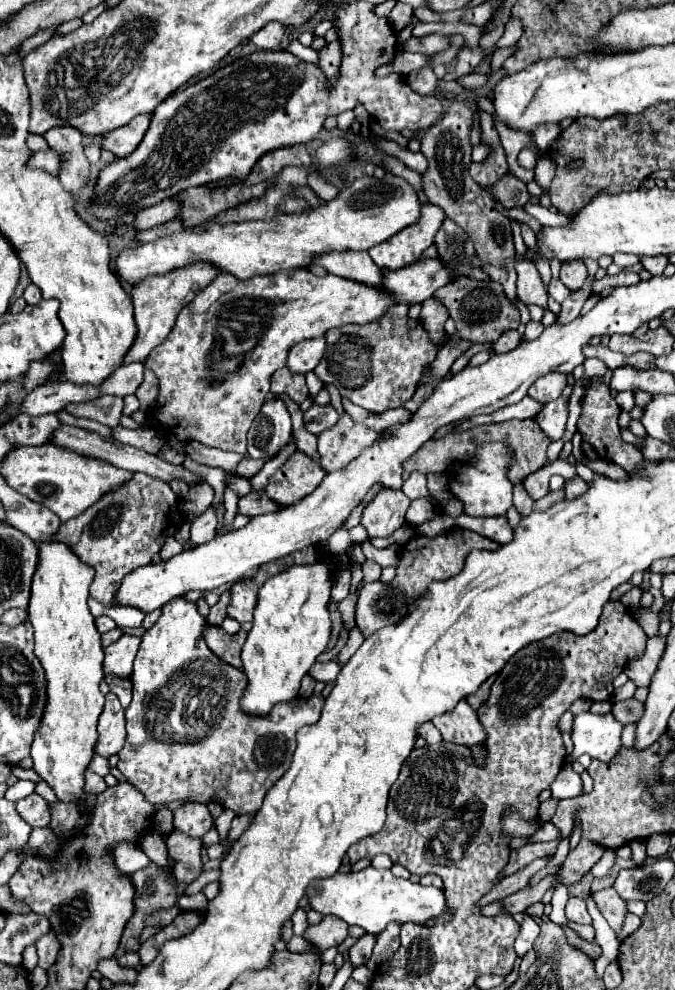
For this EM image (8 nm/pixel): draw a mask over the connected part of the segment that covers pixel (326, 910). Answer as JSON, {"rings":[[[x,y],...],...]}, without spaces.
{"rings":[[[367,867],[359,873],[335,873],[333,877],[319,879],[311,883],[307,889],[311,907],[323,915],[335,915],[343,919],[347,925],[359,925],[367,933],[381,933],[391,921],[403,923],[417,923],[425,925],[429,919],[443,917],[447,909],[445,889],[425,887],[421,883],[411,883],[407,879],[395,877],[391,871]]]}

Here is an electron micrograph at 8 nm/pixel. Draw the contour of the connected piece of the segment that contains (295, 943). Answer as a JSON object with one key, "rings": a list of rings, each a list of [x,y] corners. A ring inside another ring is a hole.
{"rings":[[[293,935],[293,939],[287,943],[287,949],[295,951],[295,953],[307,953],[307,951],[315,951],[315,945],[309,943],[305,937]]]}

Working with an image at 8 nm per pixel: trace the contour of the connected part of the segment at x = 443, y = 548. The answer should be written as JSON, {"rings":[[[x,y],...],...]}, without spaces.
{"rings":[[[469,529],[443,531],[435,537],[413,535],[401,549],[401,563],[397,567],[397,577],[389,585],[375,581],[371,585],[365,583],[365,587],[361,589],[359,599],[357,599],[357,615],[355,615],[355,621],[357,621],[357,627],[361,629],[361,633],[365,637],[369,637],[377,629],[401,621],[401,613],[405,613],[407,607],[411,603],[415,603],[415,597],[419,597],[427,591],[429,583],[459,575],[465,567],[467,555],[473,549],[495,551],[495,549],[499,549],[499,543],[495,543],[495,541],[475,533],[475,531],[469,531]]]}

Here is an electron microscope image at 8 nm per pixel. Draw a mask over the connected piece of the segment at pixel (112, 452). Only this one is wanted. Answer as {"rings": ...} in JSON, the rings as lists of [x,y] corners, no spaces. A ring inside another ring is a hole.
{"rings":[[[61,425],[61,427],[53,433],[51,443],[57,445],[57,447],[75,451],[75,453],[79,453],[79,455],[83,455],[83,457],[103,459],[103,461],[107,461],[107,463],[111,463],[111,465],[115,465],[115,467],[127,469],[127,471],[131,471],[131,473],[141,471],[141,473],[147,473],[147,475],[151,475],[151,477],[159,477],[159,479],[163,479],[163,481],[183,479],[183,481],[187,481],[189,485],[191,485],[191,481],[203,481],[203,477],[189,473],[189,471],[183,469],[181,465],[171,465],[171,463],[159,459],[157,455],[149,455],[149,453],[145,453],[145,451],[141,451],[141,449],[135,449],[135,447],[131,447],[131,445],[121,445],[119,441],[101,437],[99,433],[93,433],[93,431],[89,431],[89,429],[79,429],[79,427],[71,427],[71,425]]]}

